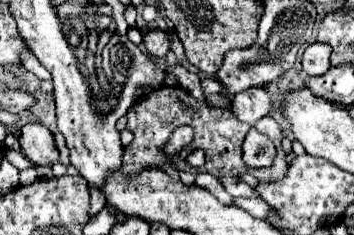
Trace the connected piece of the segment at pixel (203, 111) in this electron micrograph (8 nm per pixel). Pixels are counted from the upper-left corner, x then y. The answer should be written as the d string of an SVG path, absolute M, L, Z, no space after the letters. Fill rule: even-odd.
M160 87L160 89L154 89L150 93L142 95L128 109L126 117L128 117L128 131L132 131L132 135L134 135L134 141L128 147L124 147L124 155L122 155L122 173L126 179L134 179L144 169L156 169L156 167L162 169L166 165L174 165L174 167L178 167L178 171L186 171L192 175L210 173L214 177L222 177L222 175L240 177L240 175L250 173L258 181L278 181L288 173L286 153L280 145L284 139L284 133L282 133L282 127L272 117L260 119L256 123L256 129L274 141L278 155L270 167L260 167L260 169L252 169L242 161L242 143L244 143L244 137L250 127L246 123L240 123L238 119L224 119L224 109L210 107L206 101L194 99L184 87ZM182 125L190 125L194 129L194 139L192 139L192 143L182 147L178 153L168 157L164 153L164 145L168 143L174 129L178 129ZM194 149L204 149L204 153L206 153L206 163L202 169L190 167L186 163L186 157Z

